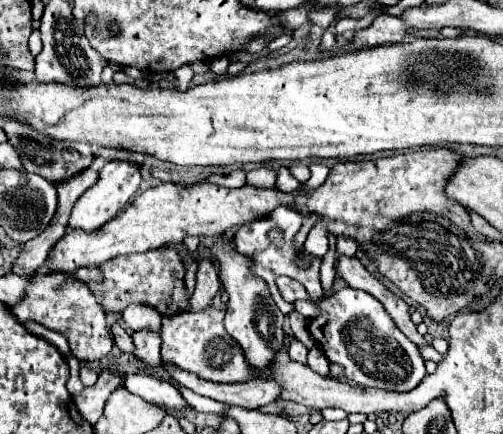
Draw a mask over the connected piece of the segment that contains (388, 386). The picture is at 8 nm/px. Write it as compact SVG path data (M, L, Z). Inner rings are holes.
M341 288L339 292L315 302L321 316L309 322L311 336L323 346L331 364L343 368L343 376L361 388L381 388L393 392L413 390L425 376L425 360L417 346L407 340L393 324L379 300L355 288Z

